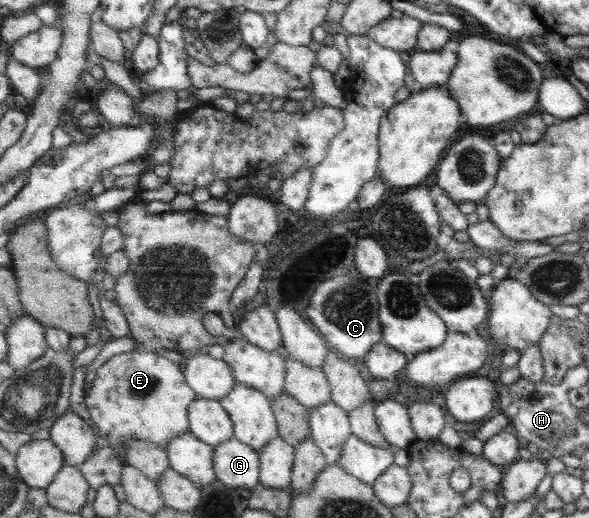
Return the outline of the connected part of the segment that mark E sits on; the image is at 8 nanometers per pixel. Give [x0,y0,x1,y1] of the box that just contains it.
[85,351,198,465]

